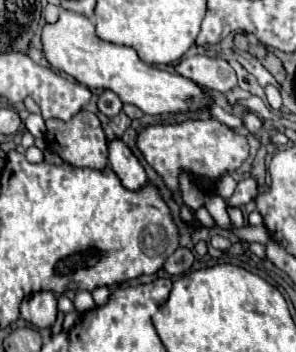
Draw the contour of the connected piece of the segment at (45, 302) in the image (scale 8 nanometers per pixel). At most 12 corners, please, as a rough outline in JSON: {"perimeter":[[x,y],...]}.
{"perimeter":[[51,291],[29,295],[21,317],[39,329],[57,319]]}

